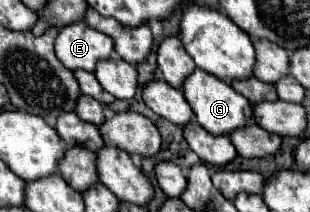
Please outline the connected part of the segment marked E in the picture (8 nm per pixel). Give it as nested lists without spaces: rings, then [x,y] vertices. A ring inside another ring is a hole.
[[[77,21],[59,29],[55,53],[69,71],[93,71],[99,59],[107,59],[113,53],[113,41],[105,33],[91,29],[85,21]]]

